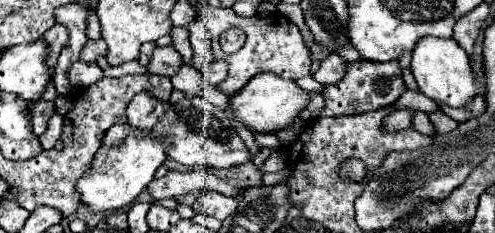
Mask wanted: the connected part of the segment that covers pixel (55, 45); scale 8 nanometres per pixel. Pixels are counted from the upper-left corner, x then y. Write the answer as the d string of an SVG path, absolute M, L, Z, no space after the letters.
M54 24L42 38L50 44L50 64L48 66L50 66L50 70L54 70L56 56L66 46L66 40L70 38L70 32L66 32L66 28L62 28L62 24Z

